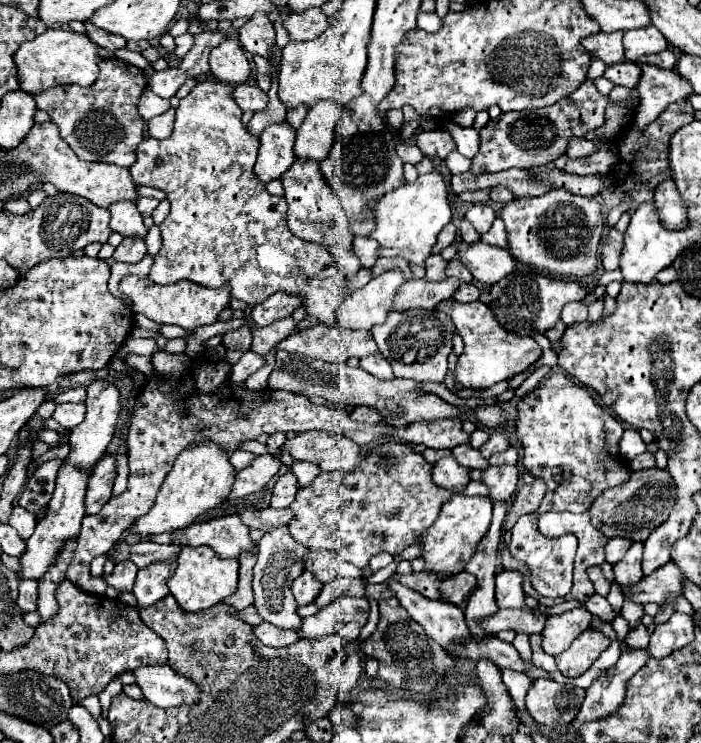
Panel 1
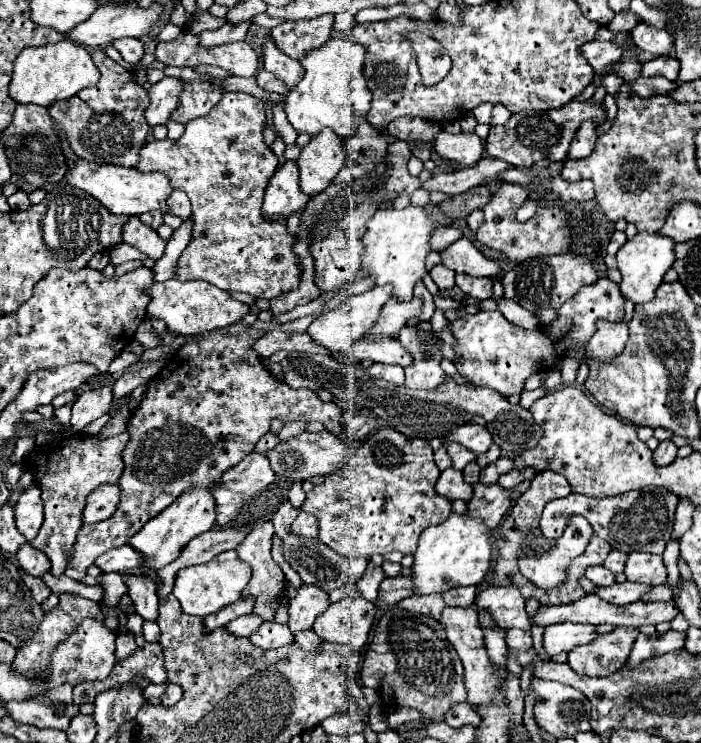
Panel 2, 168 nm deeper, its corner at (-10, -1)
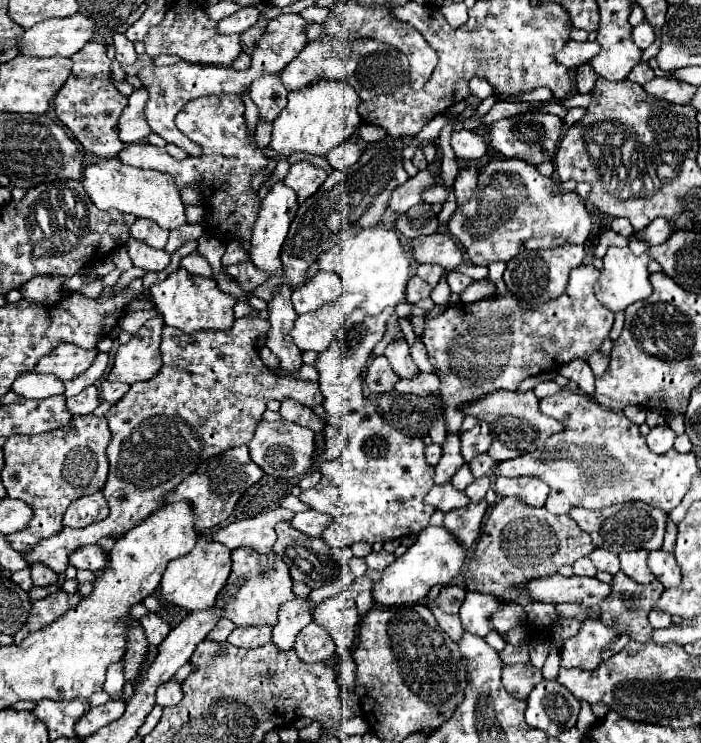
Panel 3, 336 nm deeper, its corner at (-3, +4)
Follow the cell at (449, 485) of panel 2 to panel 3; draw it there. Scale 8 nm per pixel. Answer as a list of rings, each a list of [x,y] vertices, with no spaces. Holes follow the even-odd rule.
[[[449,483],[449,485],[435,485],[425,495],[425,503],[429,503],[435,509],[447,513],[447,511],[453,511],[453,509],[459,509],[459,507],[467,507],[469,505],[469,497],[463,491],[457,491]]]

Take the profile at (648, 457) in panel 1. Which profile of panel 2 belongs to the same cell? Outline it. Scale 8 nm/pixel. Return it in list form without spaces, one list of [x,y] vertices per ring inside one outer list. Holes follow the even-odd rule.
[[[670,440],[660,442],[660,446],[658,446],[656,452],[654,452],[654,462],[656,462],[656,466],[668,466],[668,464],[676,458],[676,452],[678,452],[678,448],[676,448]]]

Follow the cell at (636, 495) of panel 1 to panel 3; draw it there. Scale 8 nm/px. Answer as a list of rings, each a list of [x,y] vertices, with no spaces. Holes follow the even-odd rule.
[[[641,501],[629,503],[629,505],[613,505],[603,511],[593,511],[593,509],[571,509],[569,513],[577,525],[591,535],[593,545],[599,549],[609,549],[613,553],[623,553],[629,549],[645,549],[653,551],[663,545],[663,535],[665,535],[665,513],[661,509],[653,509],[651,505],[645,505]]]

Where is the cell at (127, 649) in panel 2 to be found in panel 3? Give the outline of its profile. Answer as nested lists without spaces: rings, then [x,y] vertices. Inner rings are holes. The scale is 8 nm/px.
[[[123,661],[117,665],[111,665],[107,671],[107,681],[105,681],[105,691],[109,693],[111,699],[119,699],[121,697],[121,689],[123,689]]]

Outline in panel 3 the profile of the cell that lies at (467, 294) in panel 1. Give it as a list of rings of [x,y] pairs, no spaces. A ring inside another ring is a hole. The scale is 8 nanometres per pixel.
[[[411,277],[411,281],[407,283],[407,303],[413,301],[413,305],[419,299],[425,299],[431,295],[431,287],[425,285],[425,281],[421,281],[419,277]]]

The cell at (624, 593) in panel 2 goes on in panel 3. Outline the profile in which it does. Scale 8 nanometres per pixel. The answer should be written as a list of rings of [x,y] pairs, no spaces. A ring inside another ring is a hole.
[[[559,573],[549,577],[537,577],[525,583],[525,591],[531,601],[539,603],[579,603],[583,607],[599,605],[609,593],[611,585],[601,583],[595,577],[563,577]]]

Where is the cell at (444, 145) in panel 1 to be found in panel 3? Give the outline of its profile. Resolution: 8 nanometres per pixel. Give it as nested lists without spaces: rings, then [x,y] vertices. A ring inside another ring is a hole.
[[[465,129],[453,133],[451,147],[459,159],[481,159],[489,149],[485,135],[475,131],[465,131]]]

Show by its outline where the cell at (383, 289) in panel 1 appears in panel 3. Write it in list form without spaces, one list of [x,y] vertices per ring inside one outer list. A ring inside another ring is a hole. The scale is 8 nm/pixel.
[[[343,293],[337,301],[333,301],[333,305],[325,305],[325,309],[317,309],[317,313],[299,315],[289,331],[291,341],[299,347],[299,351],[325,351],[329,341],[337,337],[341,321],[357,307],[357,303],[361,303],[361,295]]]

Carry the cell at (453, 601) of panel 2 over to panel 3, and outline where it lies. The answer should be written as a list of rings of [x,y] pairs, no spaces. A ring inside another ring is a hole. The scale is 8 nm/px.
[[[443,587],[439,597],[433,603],[437,603],[437,607],[441,611],[449,613],[449,615],[457,615],[463,599],[465,599],[465,589],[461,589],[461,587]]]

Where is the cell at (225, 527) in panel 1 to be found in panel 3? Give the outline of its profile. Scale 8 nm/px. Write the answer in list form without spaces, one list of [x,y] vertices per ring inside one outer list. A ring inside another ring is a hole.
[[[237,549],[231,553],[231,559],[233,559],[231,575],[221,593],[217,595],[213,607],[223,609],[221,617],[231,619],[239,627],[275,625],[281,603],[293,599],[291,575],[287,563],[271,555],[259,555],[253,549]]]

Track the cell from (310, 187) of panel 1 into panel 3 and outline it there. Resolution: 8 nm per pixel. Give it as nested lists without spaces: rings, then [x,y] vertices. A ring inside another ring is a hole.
[[[317,273],[311,283],[293,291],[293,307],[297,315],[317,311],[319,307],[335,301],[343,293],[341,279],[335,273]]]

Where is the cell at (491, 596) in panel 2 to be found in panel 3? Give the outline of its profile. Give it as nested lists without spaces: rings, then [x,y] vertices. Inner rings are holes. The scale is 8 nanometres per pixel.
[[[467,591],[467,597],[461,605],[461,625],[467,633],[485,637],[489,631],[493,631],[491,625],[491,613],[495,613],[499,607],[503,607],[493,595],[487,593],[477,593],[477,591]]]

